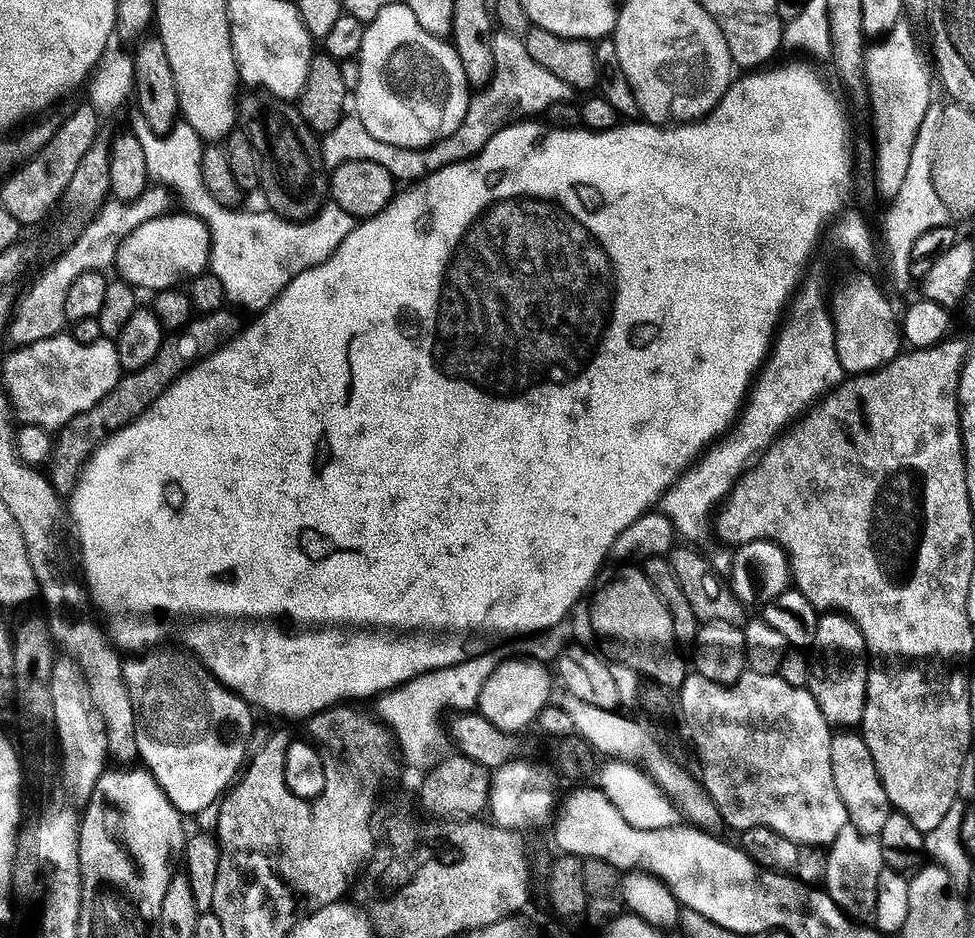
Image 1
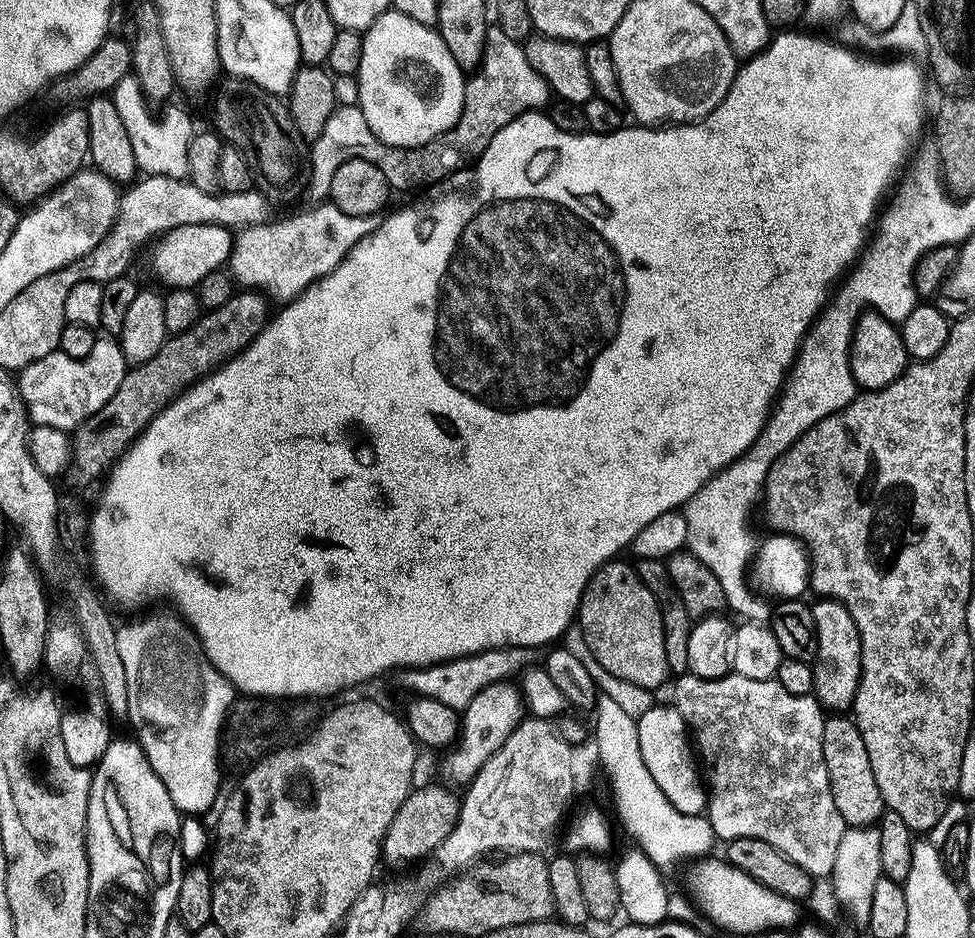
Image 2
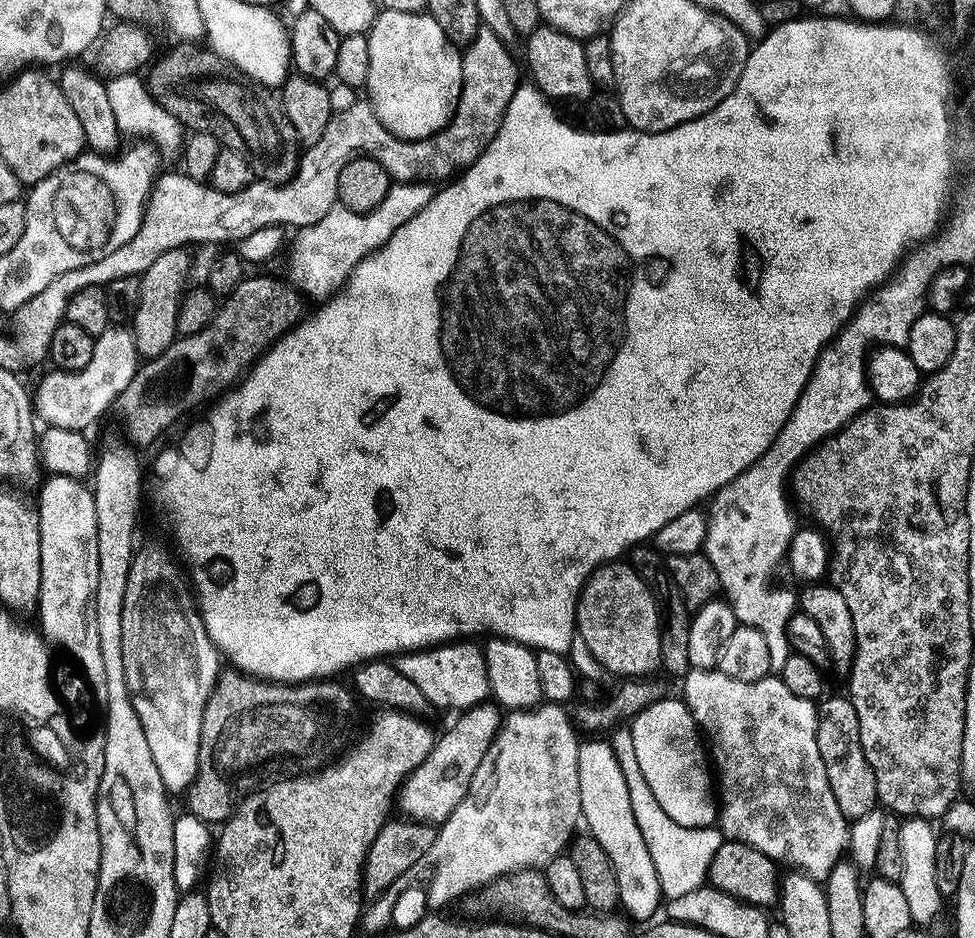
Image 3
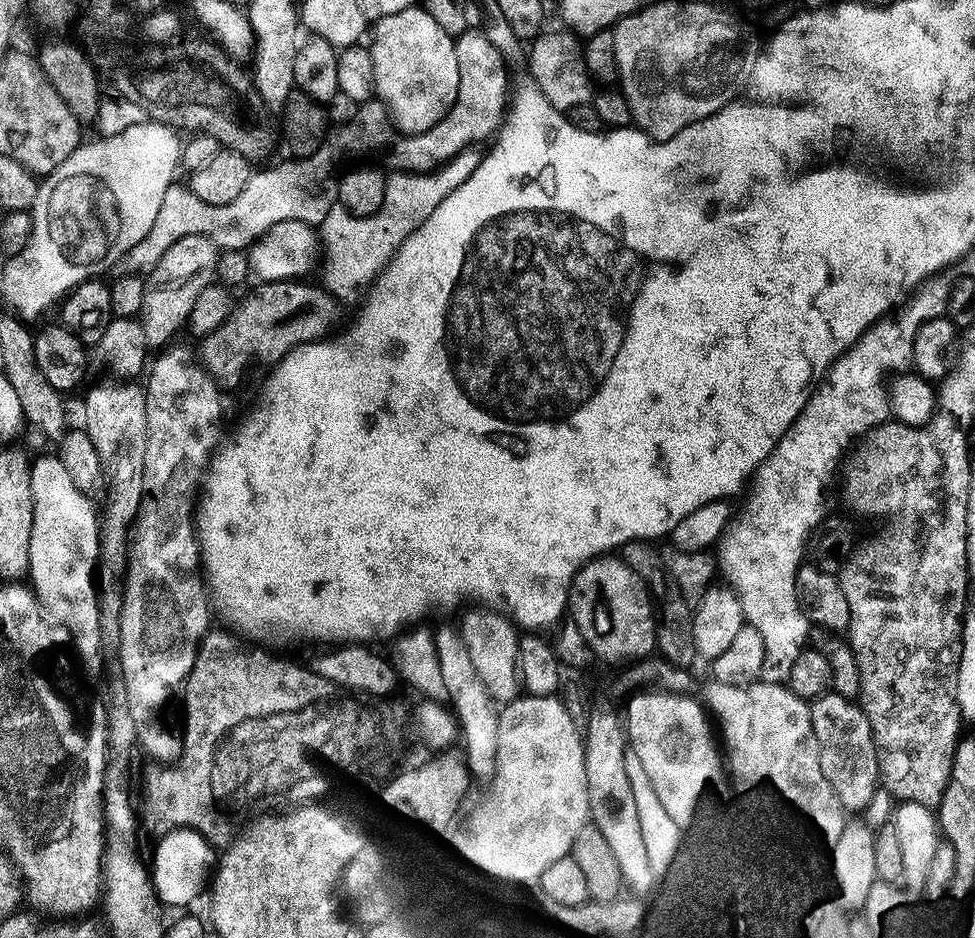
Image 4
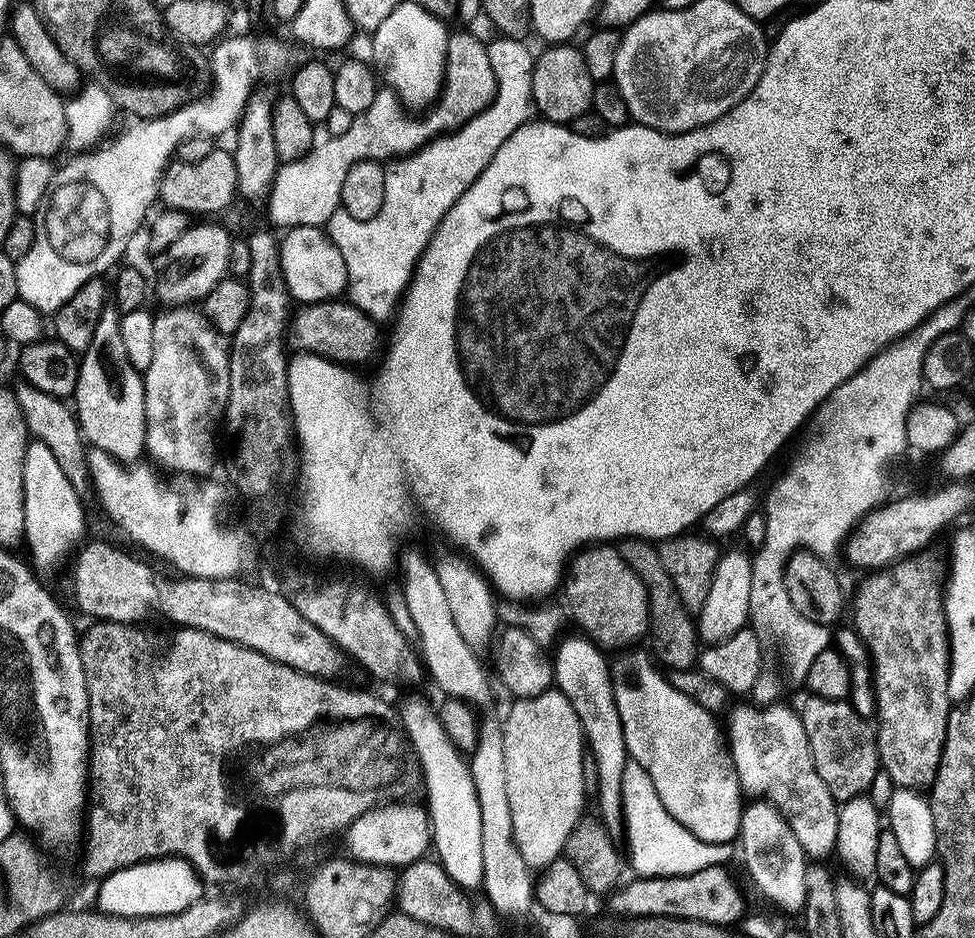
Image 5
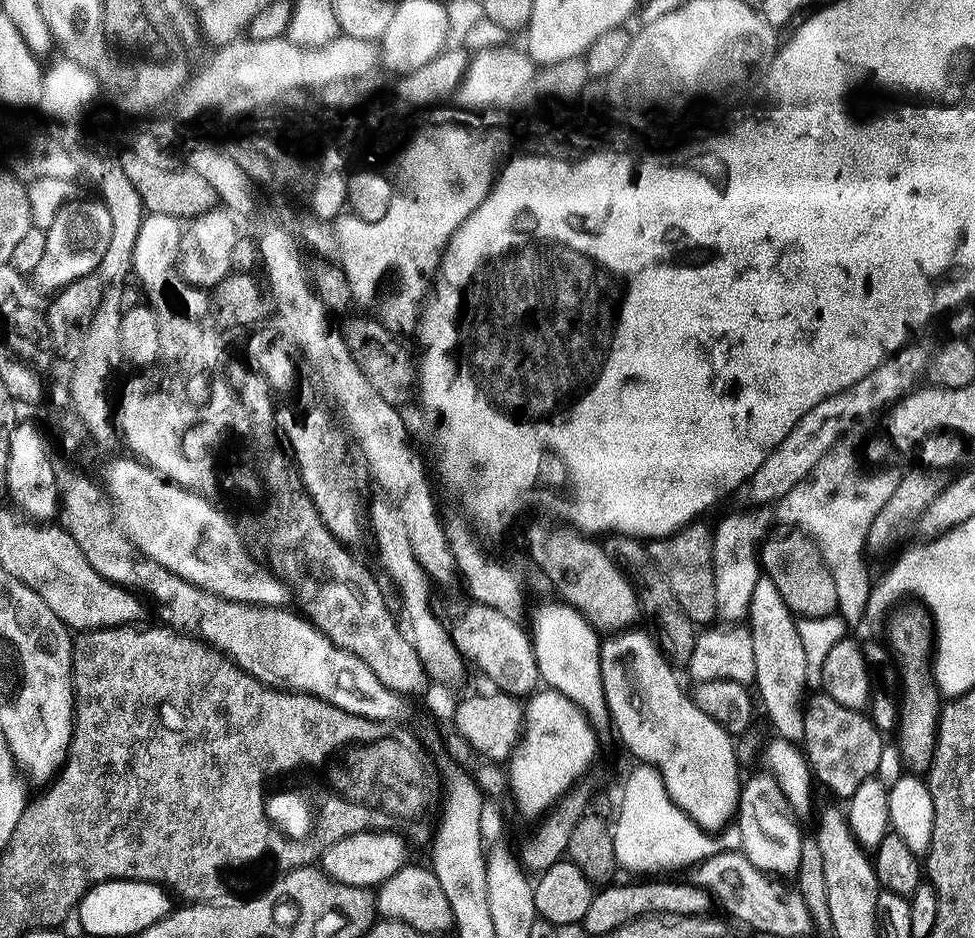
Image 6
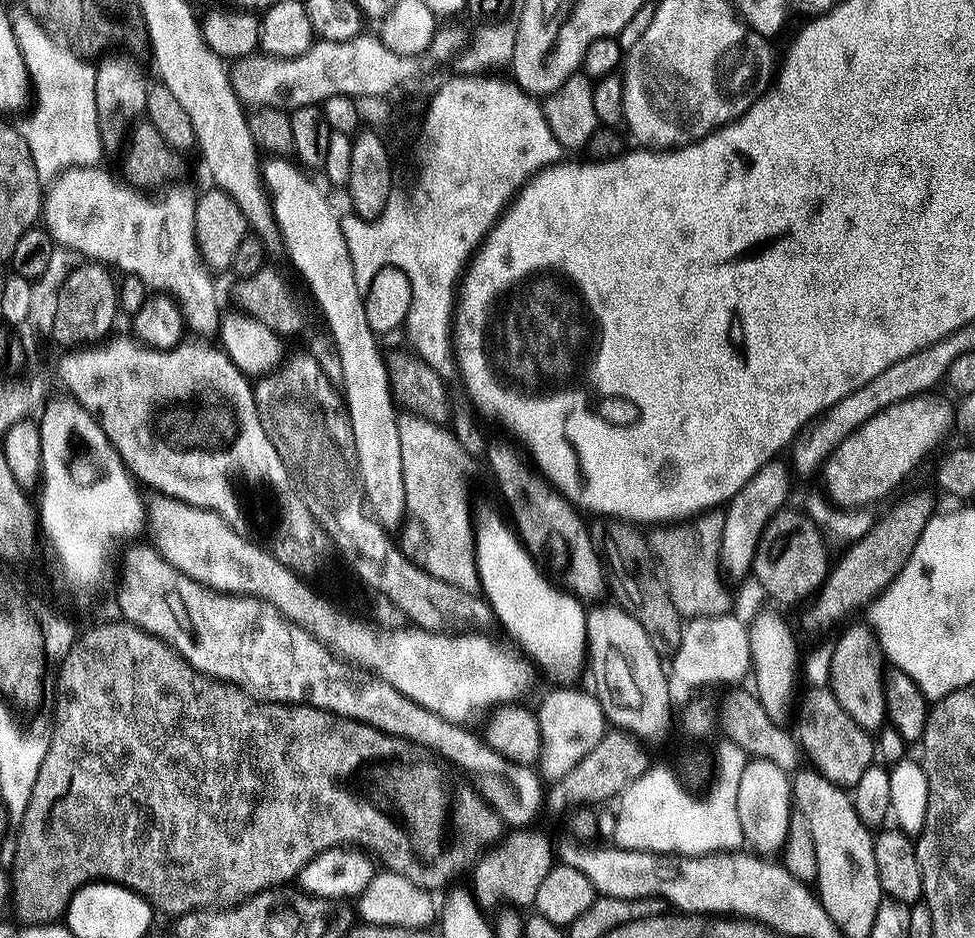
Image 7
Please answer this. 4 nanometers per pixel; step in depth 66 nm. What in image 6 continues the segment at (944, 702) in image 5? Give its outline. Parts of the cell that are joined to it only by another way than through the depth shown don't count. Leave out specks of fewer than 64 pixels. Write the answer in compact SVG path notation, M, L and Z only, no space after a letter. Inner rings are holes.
M912 608L909 612L897 614L892 629L888 632L887 643L894 653L894 660L904 667L902 670L902 703L898 725L898 747L904 767L912 774L926 774L934 762L936 733L940 731L942 696L937 691L929 672L930 655L934 648L933 622L929 613ZM892 643L892 644L891 644ZM896 651L896 652L895 652ZM926 667L926 669L924 669Z

